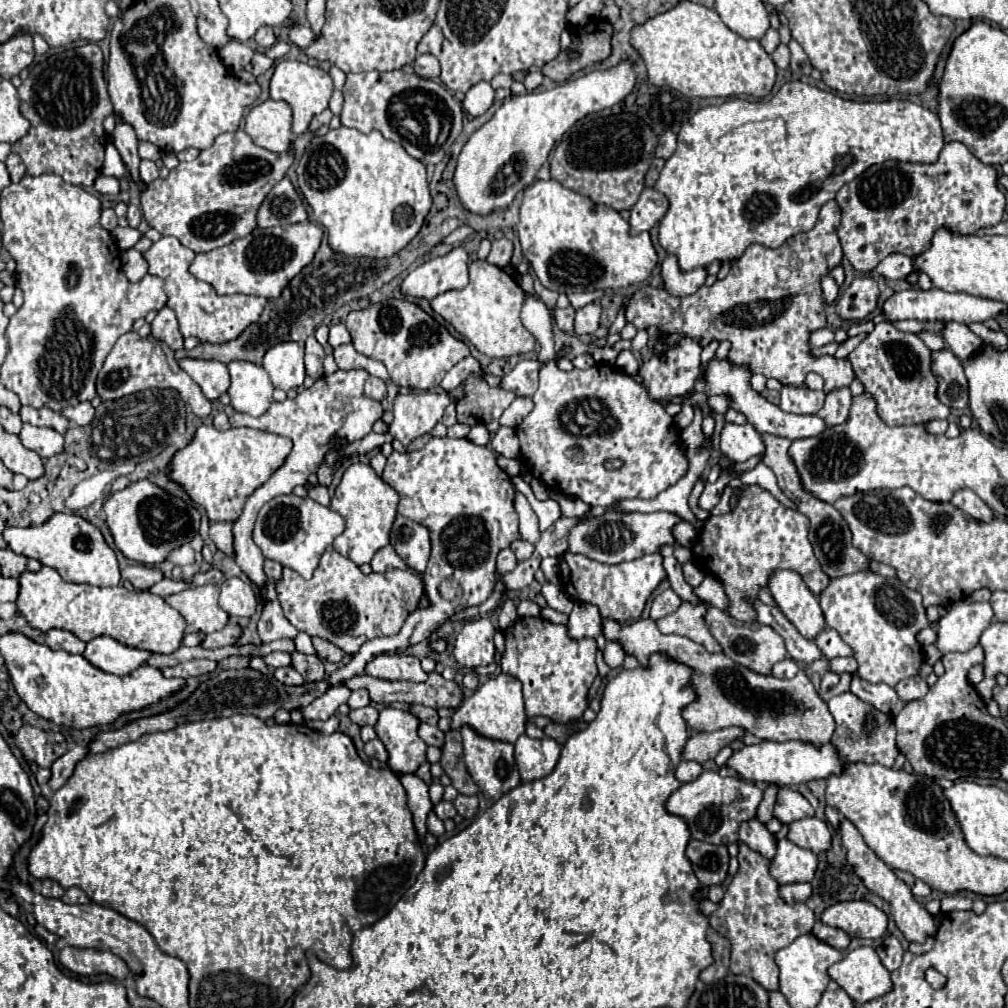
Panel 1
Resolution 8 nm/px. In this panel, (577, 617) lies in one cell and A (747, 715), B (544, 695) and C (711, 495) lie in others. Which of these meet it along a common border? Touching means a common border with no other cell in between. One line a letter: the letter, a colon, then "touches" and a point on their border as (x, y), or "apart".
A: touches (600, 624)
B: touches (577, 639)
C: apart

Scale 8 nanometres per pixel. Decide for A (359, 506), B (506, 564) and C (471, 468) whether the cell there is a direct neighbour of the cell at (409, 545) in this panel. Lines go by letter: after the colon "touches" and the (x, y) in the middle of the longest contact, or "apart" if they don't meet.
A: touches (391, 528)
B: apart
C: touches (427, 530)

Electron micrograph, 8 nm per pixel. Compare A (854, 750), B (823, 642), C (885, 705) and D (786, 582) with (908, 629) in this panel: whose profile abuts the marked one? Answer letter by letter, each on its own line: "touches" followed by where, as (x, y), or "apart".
A: touches (838, 694)
B: touches (841, 639)
C: touches (869, 682)
D: touches (822, 612)

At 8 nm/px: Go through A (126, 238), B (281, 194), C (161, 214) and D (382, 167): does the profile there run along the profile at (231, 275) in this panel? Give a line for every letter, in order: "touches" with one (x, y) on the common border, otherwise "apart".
A: apart
B: touches (284, 224)
C: touches (229, 243)
D: touches (317, 223)

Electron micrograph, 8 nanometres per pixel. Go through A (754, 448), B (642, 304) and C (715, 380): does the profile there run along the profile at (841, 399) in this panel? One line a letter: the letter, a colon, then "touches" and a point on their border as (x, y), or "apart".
A: apart
B: touches (836, 389)
C: touches (822, 419)

